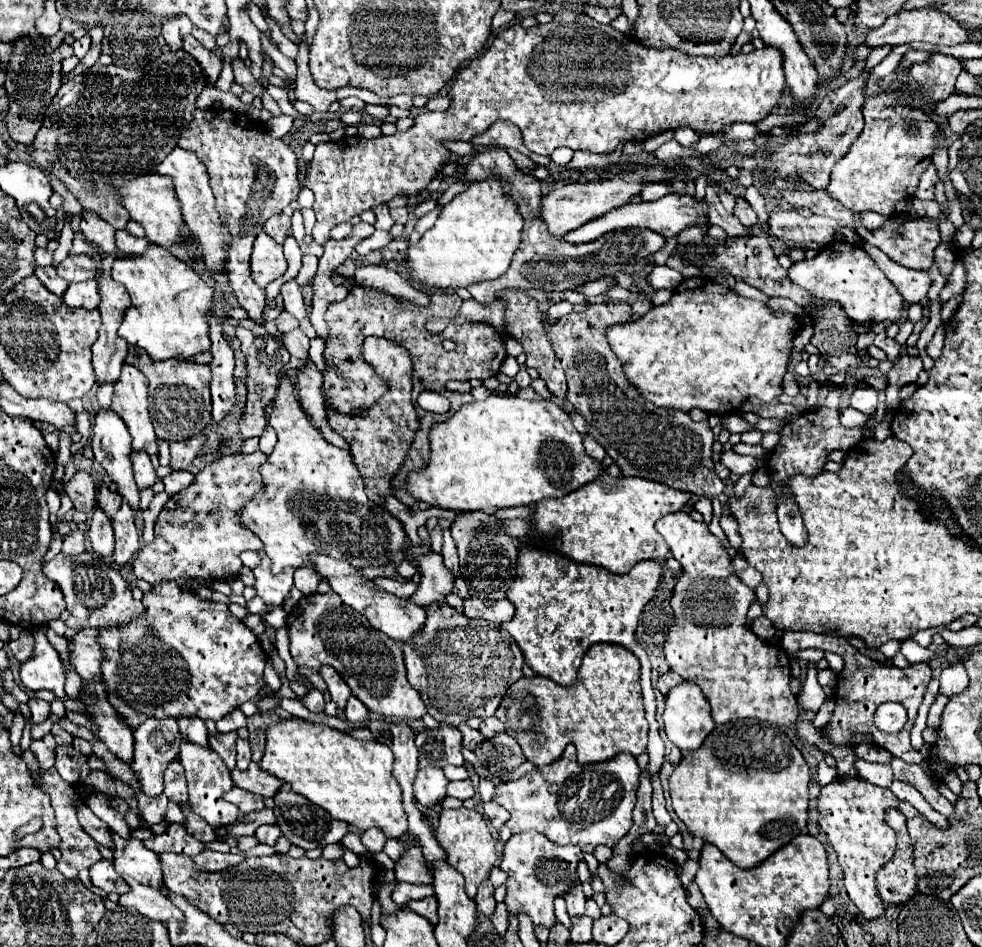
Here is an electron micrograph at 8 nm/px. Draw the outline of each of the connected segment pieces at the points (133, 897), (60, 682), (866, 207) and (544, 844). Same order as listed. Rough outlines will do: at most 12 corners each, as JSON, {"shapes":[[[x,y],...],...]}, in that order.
{"shapes":[[[113,831],[113,867],[129,893],[119,905],[153,921],[183,919],[161,893],[159,857]],[[45,627],[33,631],[33,655],[21,665],[21,683],[65,699],[65,671]],[[917,85],[865,99],[831,199],[889,217],[939,129]],[[537,831],[505,843],[505,905],[553,927],[553,899],[577,879],[579,847]]]}

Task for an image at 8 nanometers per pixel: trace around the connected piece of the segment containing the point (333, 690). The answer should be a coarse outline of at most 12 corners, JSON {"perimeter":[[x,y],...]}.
{"perimeter":[[321,667],[331,699],[343,709],[349,685],[333,667]]}

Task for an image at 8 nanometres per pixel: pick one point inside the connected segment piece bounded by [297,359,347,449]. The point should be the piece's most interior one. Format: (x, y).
(309, 382)

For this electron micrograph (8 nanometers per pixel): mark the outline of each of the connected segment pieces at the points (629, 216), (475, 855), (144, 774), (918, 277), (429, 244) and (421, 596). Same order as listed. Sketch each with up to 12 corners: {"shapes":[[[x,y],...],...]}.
{"shapes":[[[695,195],[629,203],[569,231],[571,243],[623,227],[677,237],[707,211]],[[443,809],[437,841],[473,899],[497,861],[483,815]],[[147,719],[135,731],[133,771],[141,791],[163,795],[179,755],[175,719]],[[859,243],[897,287],[907,305],[931,287],[927,271],[899,267],[883,251]],[[499,177],[469,185],[407,249],[423,289],[501,277],[523,215]],[[435,551],[413,559],[421,573],[417,605],[443,601],[453,573]]]}

